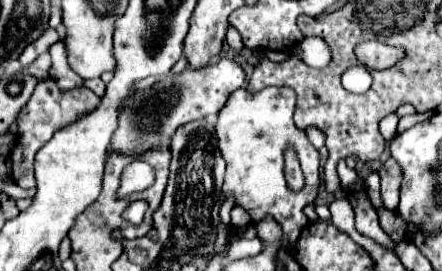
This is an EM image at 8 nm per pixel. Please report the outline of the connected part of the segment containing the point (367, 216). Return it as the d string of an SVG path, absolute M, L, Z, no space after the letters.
M362 188L354 190L350 196L348 196L348 202L352 204L354 212L356 212L356 230L360 234L366 234L378 242L382 242L386 248L392 250L394 242L390 240L388 234L384 234L384 230L380 228L378 224L378 212L374 210L374 206L370 204L368 200L368 194L364 194Z

